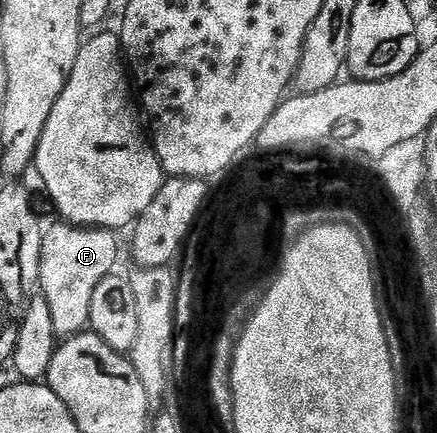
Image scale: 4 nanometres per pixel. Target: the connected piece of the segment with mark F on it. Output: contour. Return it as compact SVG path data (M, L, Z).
M60 224L61 226L48 227L43 236L43 248L41 249L41 263L39 272L40 293L51 304L51 321L55 323L55 332L58 339L72 338L73 335L82 333L89 326L91 316L91 296L95 296L95 288L99 288L99 280L114 273L117 262L117 238L112 230L100 228L86 228L72 224Z

